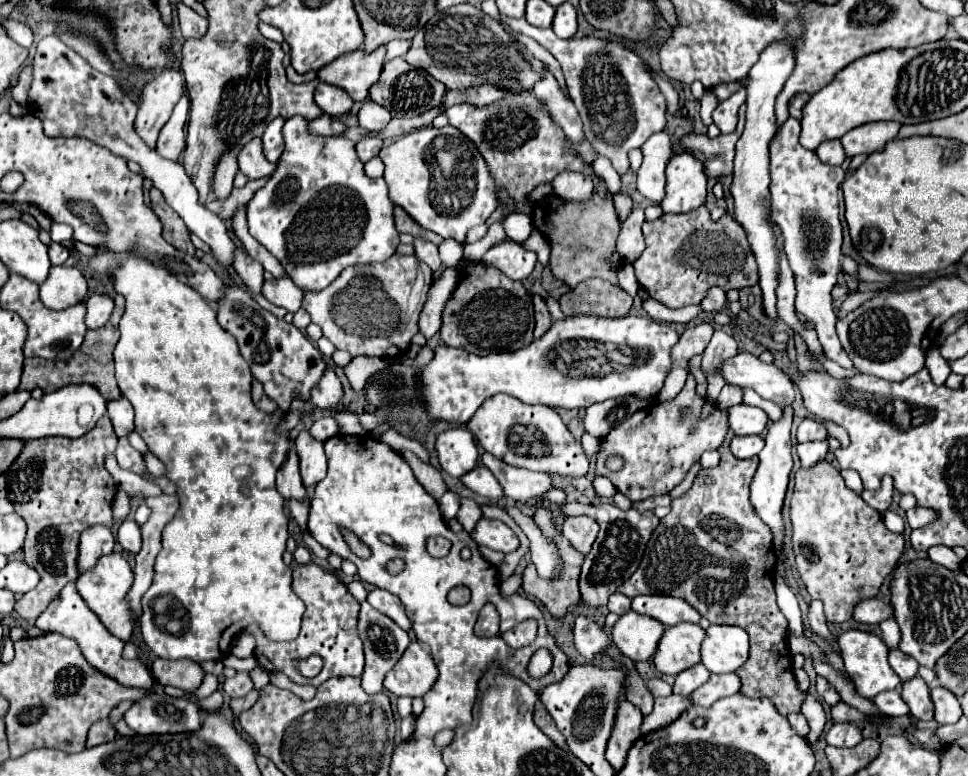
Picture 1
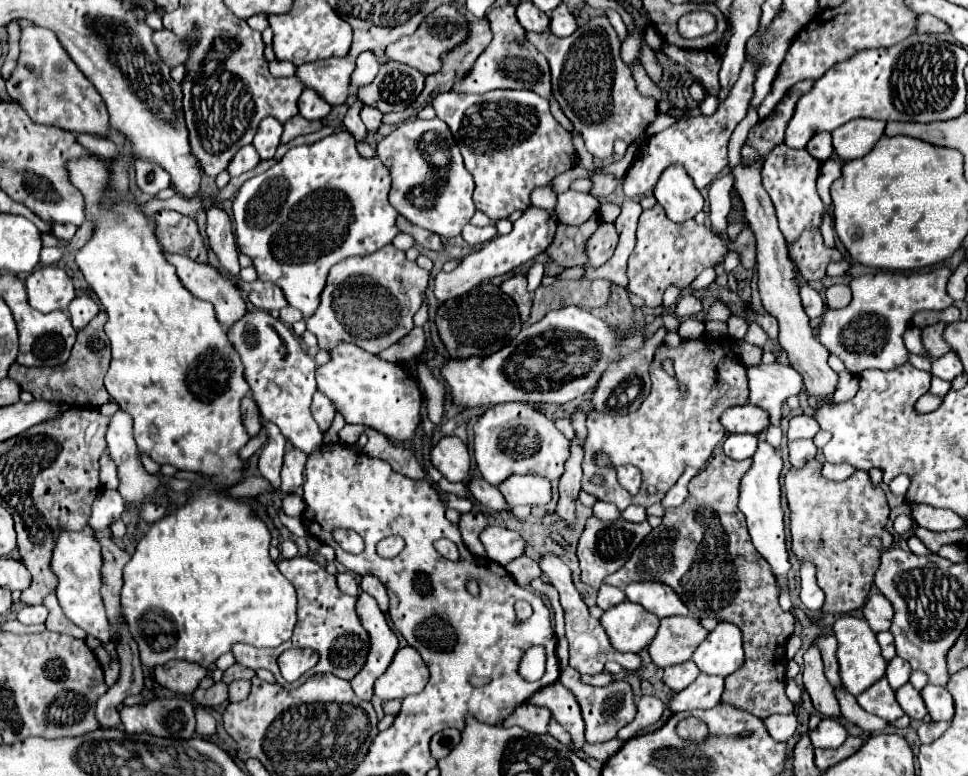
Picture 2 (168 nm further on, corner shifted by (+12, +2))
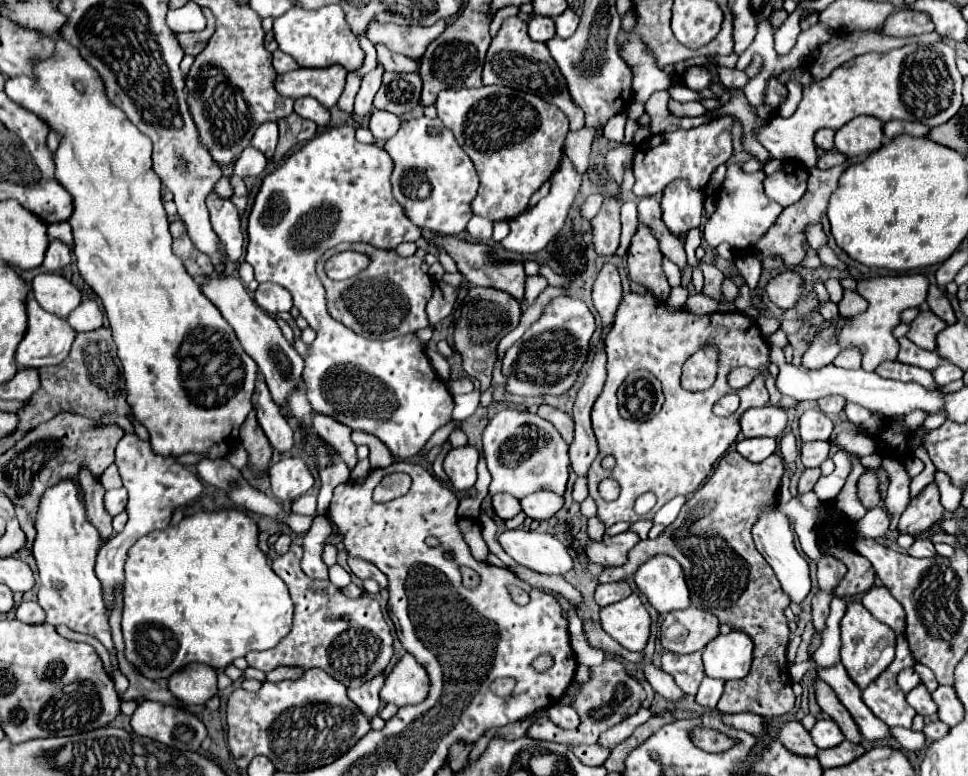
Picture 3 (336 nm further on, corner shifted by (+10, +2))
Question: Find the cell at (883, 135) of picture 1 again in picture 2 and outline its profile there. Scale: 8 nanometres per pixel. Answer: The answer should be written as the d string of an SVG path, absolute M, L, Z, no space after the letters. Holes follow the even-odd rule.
M853 119L841 125L839 129L835 129L831 135L833 135L835 153L843 161L851 161L851 159L859 159L867 155L883 133L885 133L883 121Z

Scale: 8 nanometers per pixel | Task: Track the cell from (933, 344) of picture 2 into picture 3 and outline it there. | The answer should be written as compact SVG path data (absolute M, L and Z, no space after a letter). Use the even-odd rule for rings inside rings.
M921 311L909 325L909 333L907 337L921 349L927 351L935 351L937 343L935 337L939 331L943 331L947 327L947 323L943 319L939 319L933 311Z

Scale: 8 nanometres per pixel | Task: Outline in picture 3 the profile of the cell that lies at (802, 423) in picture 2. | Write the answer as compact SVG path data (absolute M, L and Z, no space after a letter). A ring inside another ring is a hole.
M805 411L799 419L799 429L803 441L817 441L817 439L829 441L833 433L833 423L821 411Z

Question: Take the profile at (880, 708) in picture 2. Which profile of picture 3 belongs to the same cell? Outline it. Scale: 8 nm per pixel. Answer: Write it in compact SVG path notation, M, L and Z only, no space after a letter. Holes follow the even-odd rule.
M903 635L897 637L897 655L895 661L877 677L865 691L865 705L889 727L911 727L915 709L905 701L905 693L897 685L897 673L905 667L913 667L915 659L909 651L909 645Z

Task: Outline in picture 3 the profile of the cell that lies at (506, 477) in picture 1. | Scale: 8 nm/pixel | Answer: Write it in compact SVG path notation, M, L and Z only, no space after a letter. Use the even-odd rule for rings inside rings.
M541 491L541 493L533 493L525 499L521 499L521 507L527 517L539 519L539 521L549 521L563 509L563 497L557 497L557 493Z

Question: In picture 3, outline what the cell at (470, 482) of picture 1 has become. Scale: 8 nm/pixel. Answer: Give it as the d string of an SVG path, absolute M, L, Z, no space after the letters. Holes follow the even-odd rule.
M505 493L493 497L493 509L495 509L495 513L497 513L497 517L499 517L501 521L513 519L513 517L517 517L517 515L523 511L519 499L509 497L509 495L505 495Z

